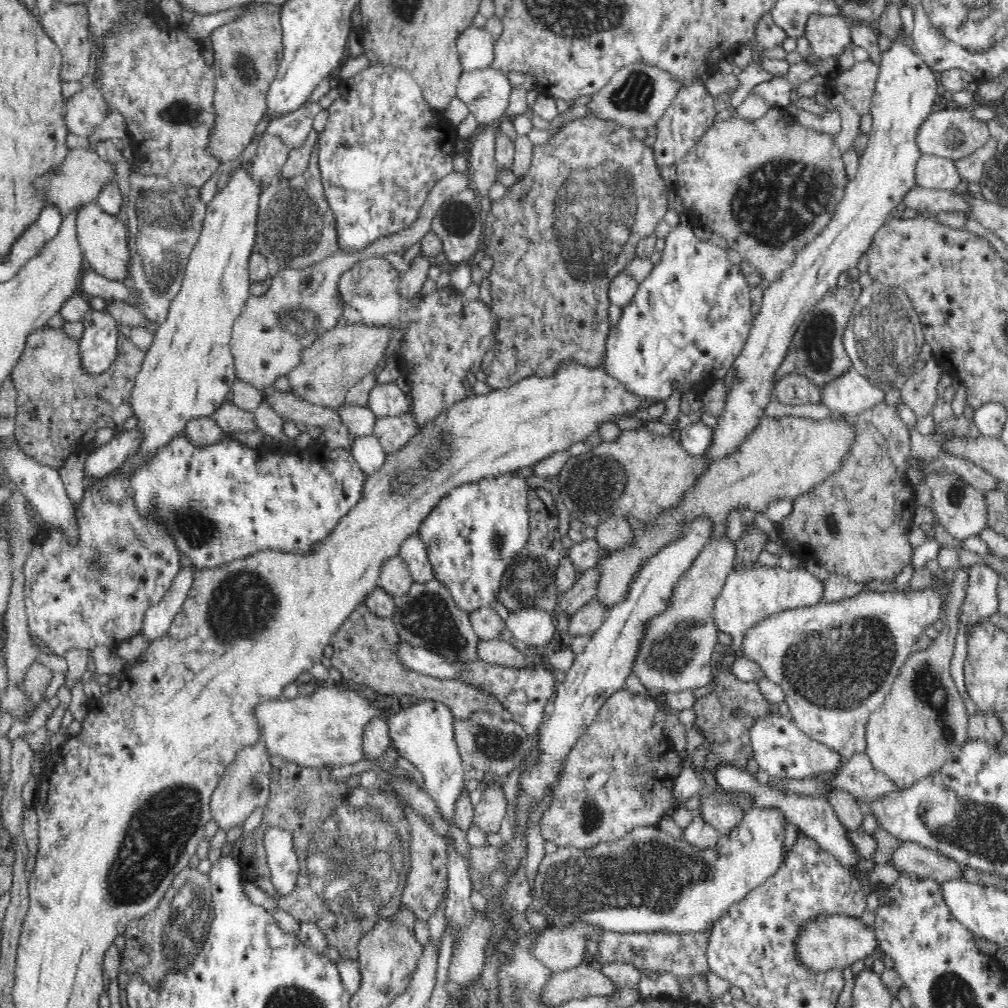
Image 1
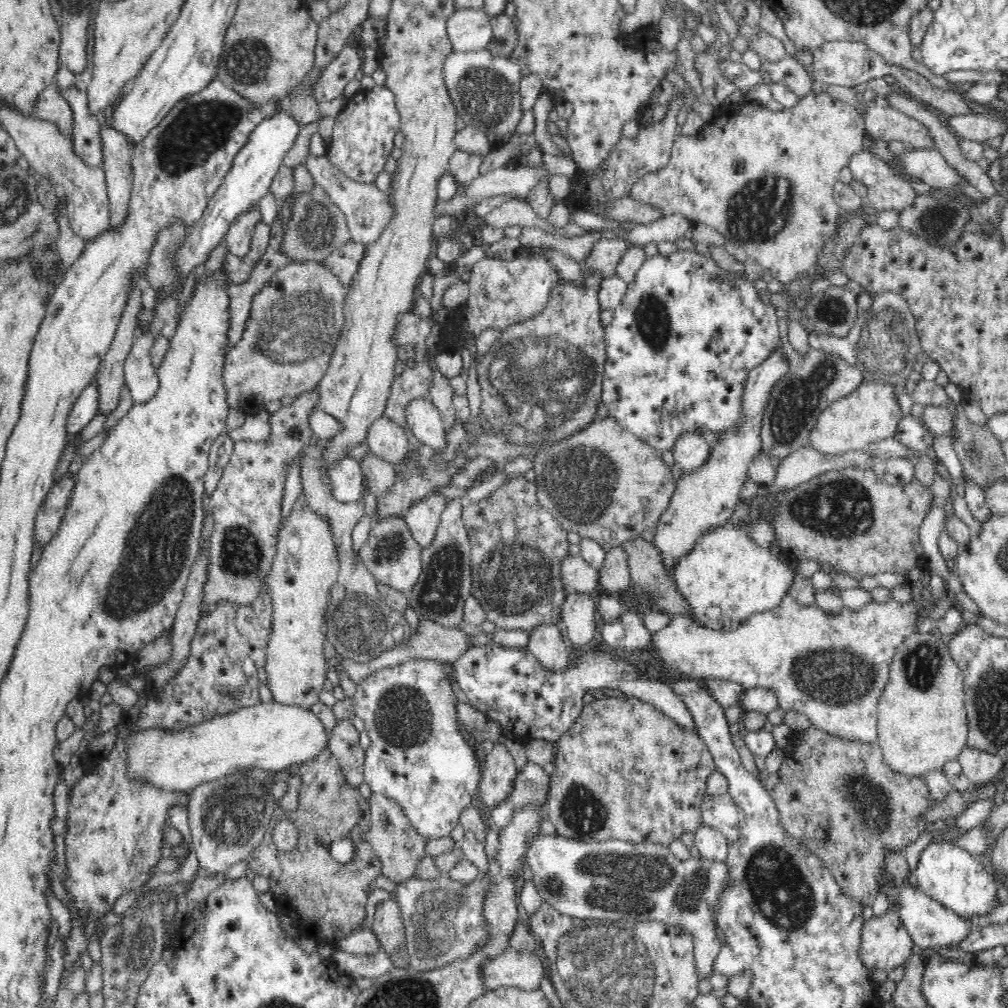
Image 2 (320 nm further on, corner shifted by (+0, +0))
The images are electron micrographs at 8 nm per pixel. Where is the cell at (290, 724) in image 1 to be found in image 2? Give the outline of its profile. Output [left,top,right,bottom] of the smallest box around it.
[134,701,329,794]

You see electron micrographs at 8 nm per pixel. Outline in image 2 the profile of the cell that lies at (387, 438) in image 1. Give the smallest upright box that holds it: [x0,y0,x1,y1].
[364,417,411,463]

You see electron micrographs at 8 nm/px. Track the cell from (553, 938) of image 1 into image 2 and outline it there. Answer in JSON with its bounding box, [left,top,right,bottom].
[482,948,545,992]

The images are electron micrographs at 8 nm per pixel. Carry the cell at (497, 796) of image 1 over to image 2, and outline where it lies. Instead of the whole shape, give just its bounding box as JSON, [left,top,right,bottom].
[480,743,516,808]

